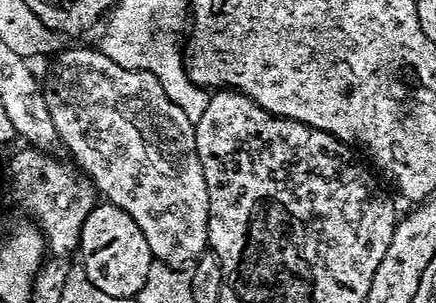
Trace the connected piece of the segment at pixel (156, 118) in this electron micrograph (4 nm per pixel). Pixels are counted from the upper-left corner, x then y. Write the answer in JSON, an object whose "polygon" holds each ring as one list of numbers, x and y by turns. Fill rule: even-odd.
{"polygon":[[95,46,66,48,52,59,56,60,47,72,47,81,43,80,41,84,62,147,71,151,70,159,95,185,98,195,106,203,125,210,137,222,158,263,176,270,190,265,209,248,209,190,197,158,192,117,187,117,186,110,167,97,168,89,152,72,117,66,113,58]]}

